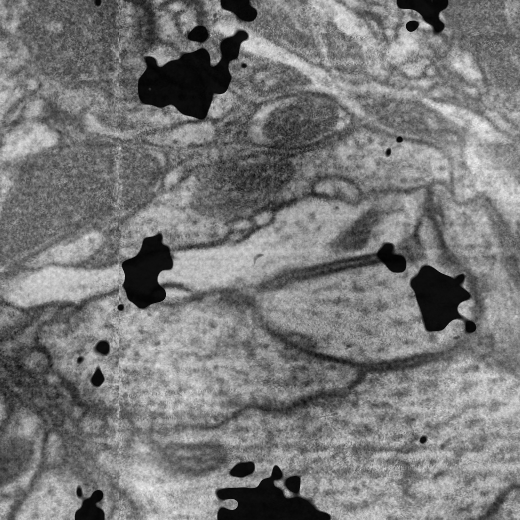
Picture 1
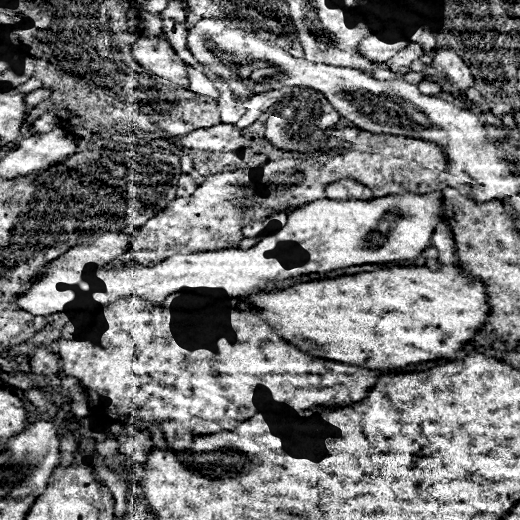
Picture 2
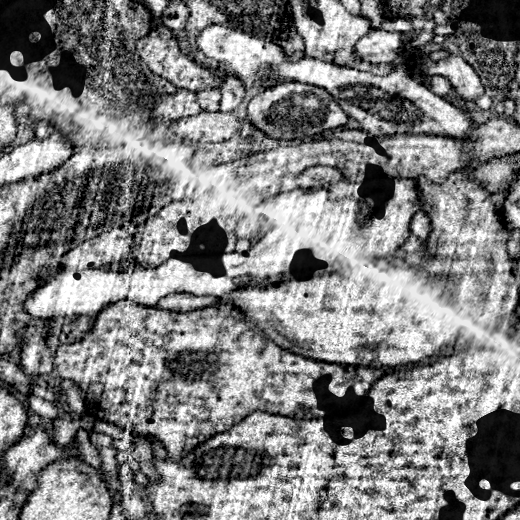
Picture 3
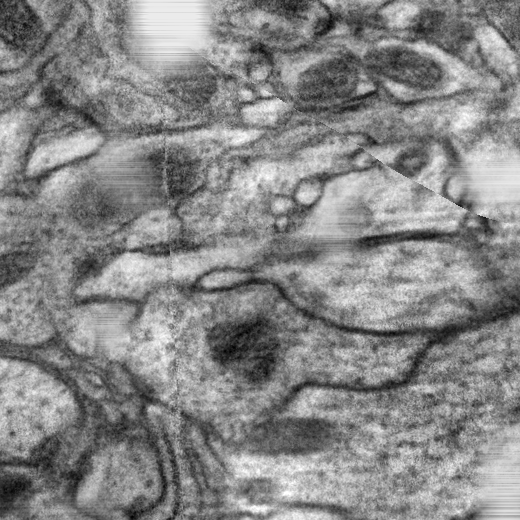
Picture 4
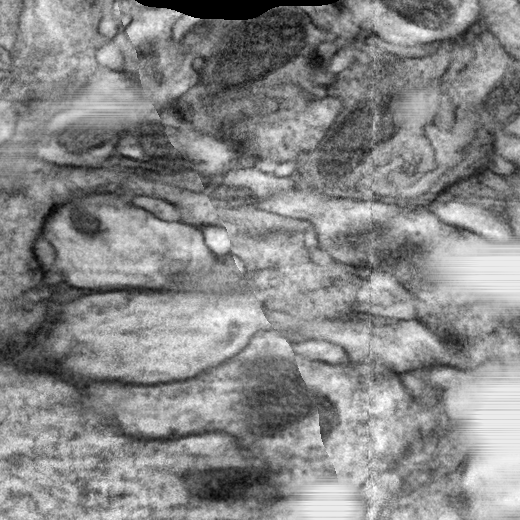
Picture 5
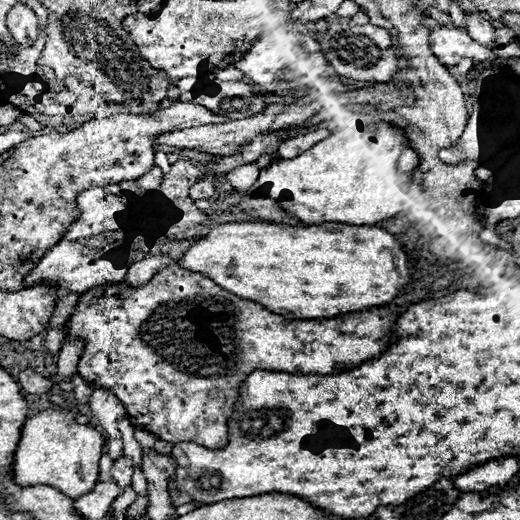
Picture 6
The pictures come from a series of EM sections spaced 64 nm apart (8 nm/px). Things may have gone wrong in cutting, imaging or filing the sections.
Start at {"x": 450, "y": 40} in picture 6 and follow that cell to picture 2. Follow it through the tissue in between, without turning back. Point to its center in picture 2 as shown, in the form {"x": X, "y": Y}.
{"x": 447, "y": 62}

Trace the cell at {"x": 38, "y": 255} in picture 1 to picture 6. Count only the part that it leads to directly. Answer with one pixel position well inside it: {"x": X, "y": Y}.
{"x": 98, "y": 212}

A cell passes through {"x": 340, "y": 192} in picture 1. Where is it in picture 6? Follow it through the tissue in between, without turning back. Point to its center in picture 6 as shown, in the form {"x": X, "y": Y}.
{"x": 292, "y": 148}

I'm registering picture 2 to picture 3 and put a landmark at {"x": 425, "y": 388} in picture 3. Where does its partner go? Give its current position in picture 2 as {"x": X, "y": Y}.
{"x": 429, "y": 387}

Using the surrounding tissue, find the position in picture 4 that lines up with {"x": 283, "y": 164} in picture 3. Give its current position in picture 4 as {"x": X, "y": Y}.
{"x": 339, "y": 147}

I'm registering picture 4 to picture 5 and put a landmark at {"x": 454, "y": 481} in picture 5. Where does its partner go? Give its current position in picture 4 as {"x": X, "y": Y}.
{"x": 91, "y": 413}

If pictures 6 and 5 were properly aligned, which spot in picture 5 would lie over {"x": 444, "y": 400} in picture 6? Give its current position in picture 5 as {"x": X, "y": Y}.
{"x": 28, "y": 471}

